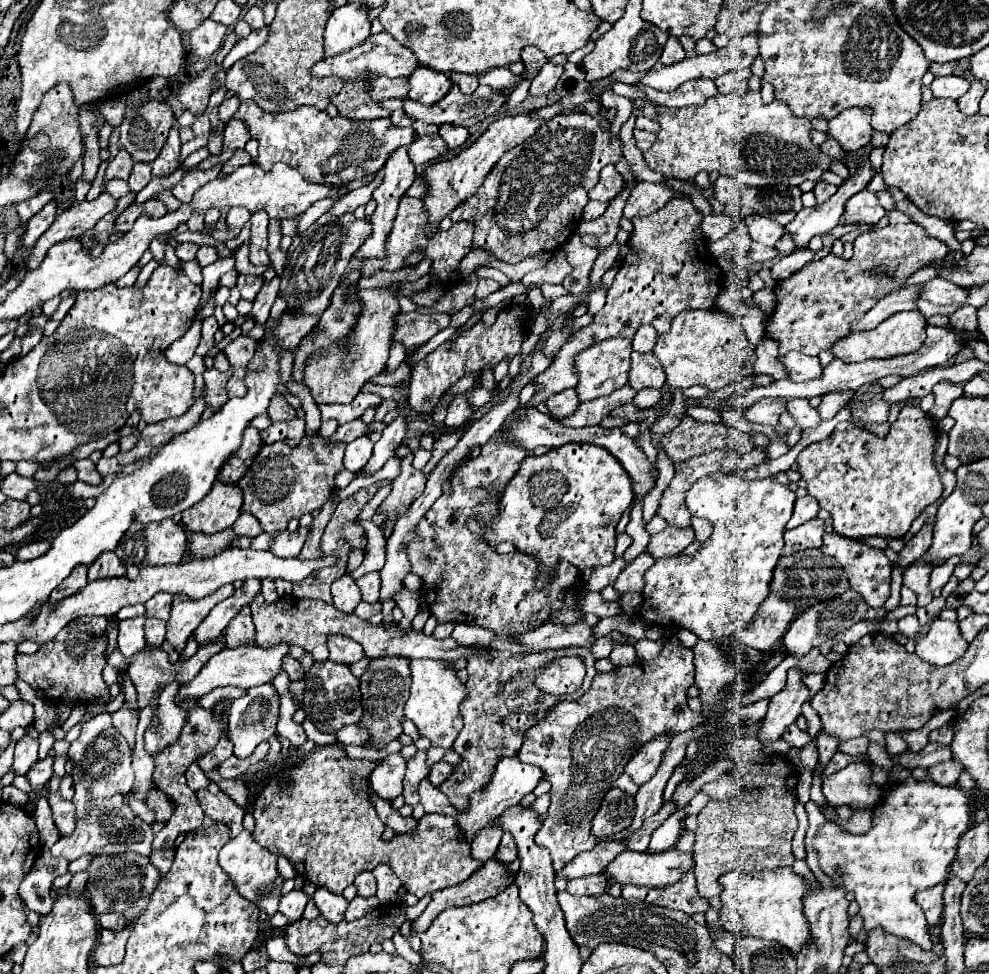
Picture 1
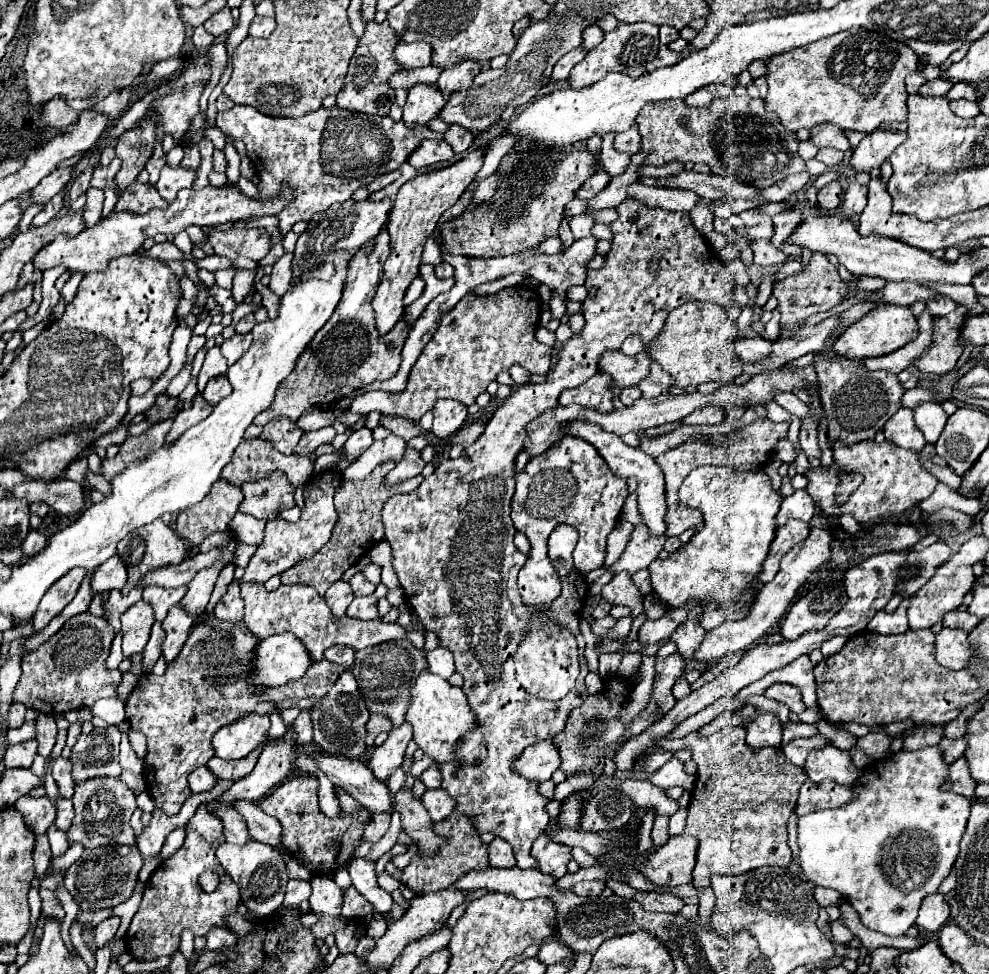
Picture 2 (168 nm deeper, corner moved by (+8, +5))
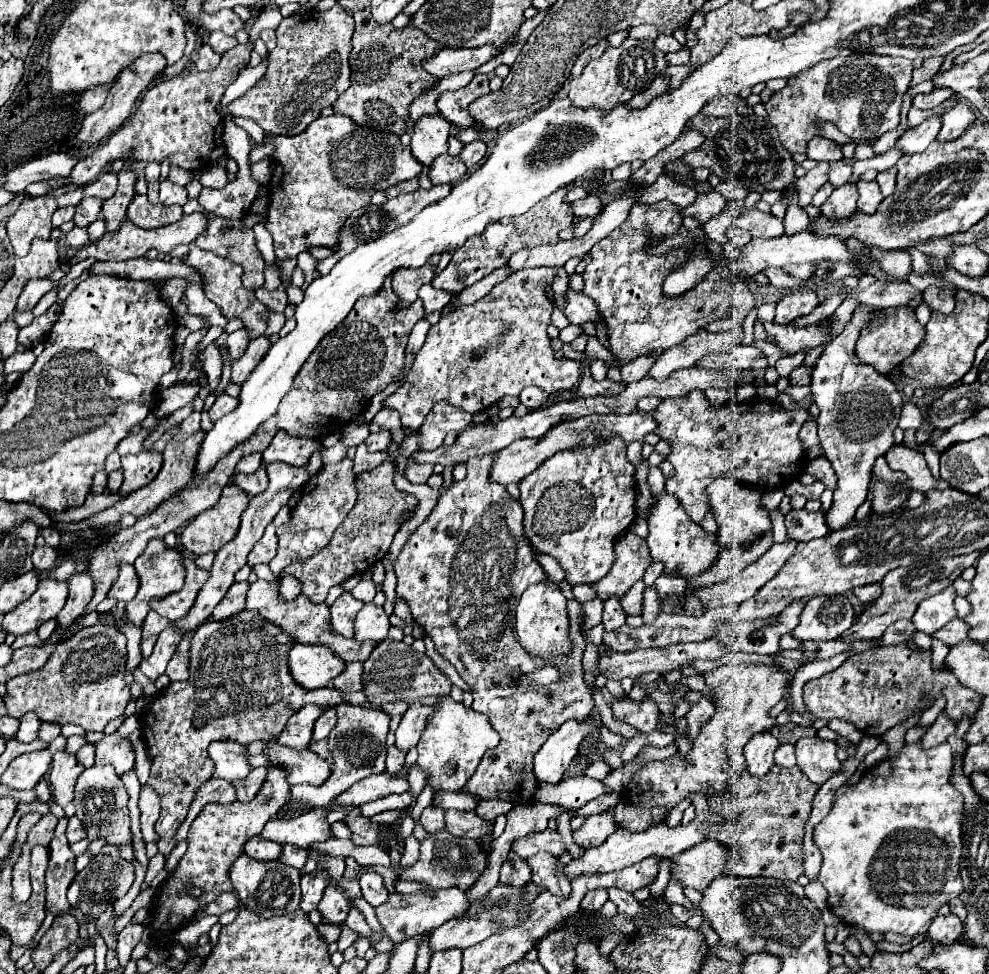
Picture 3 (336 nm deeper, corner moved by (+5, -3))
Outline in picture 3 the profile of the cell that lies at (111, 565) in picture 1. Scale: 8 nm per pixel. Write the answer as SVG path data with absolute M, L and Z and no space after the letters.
M121 564L119 566L119 576L117 580L113 582L111 590L109 590L109 598L115 598L115 600L133 600L135 594L137 594L139 586L137 586L137 572L135 572L135 566L133 564Z

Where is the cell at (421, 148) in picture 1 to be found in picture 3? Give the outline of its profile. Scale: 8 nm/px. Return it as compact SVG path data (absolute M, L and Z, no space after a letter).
M443 154L439 156L439 160L435 160L435 164L431 166L429 178L433 180L433 184L447 184L453 180L461 180L467 172L467 166L463 164L463 160L459 156L449 156Z

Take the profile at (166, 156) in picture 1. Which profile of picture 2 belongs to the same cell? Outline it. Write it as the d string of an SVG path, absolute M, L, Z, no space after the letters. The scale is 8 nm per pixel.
M156 144L154 146L154 154L150 156L150 160L148 160L148 164L146 164L146 170L148 170L148 174L150 174L150 184L154 186L156 184L156 180L158 180L158 174L160 174L160 170L166 166L166 152L162 150L162 144Z

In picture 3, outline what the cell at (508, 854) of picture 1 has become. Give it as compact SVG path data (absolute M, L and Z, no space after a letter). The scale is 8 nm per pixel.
M509 852L507 860L503 862L503 868L501 868L501 884L513 886L513 888L523 888L529 880L531 880L529 864L523 858L515 856L515 852Z

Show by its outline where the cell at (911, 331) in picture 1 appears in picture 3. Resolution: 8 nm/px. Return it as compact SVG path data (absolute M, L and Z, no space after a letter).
M907 304L887 308L887 310L877 310L871 316L871 322L867 328L861 330L859 340L857 340L857 358L863 364L875 366L877 372L889 374L895 370L905 358L909 358L921 344L925 342L925 326L921 326L915 318L915 310Z

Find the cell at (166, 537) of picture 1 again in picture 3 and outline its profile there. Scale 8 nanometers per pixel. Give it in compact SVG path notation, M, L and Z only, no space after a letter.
M151 540L151 544L147 544L143 556L139 556L133 566L139 574L141 586L139 586L139 592L133 598L133 602L127 602L127 618L129 618L131 624L141 626L147 612L149 612L149 602L151 600L161 600L161 598L165 598L165 596L169 596L169 594L183 588L185 568L181 566L181 552L175 550L175 548L165 548L161 540Z

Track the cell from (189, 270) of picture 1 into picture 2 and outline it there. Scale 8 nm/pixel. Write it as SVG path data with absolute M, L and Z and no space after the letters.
M181 232L174 237L173 243L182 250L187 257L193 257L192 255L192 243L186 232Z

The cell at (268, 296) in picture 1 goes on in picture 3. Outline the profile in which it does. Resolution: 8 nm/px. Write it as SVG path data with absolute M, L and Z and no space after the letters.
M241 328L241 330L237 330L237 332L233 332L233 334L227 336L227 340L225 340L223 346L227 348L227 356L231 358L231 362L237 360L245 352L247 342L249 342L249 338L247 338L247 330L245 328Z

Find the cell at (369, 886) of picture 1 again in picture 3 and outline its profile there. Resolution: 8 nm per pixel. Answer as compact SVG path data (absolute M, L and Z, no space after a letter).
M375 872L363 874L363 876L359 878L359 884L361 884L361 894L363 894L363 898L365 898L373 908L377 908L379 904L385 904L385 902L387 902L389 892L387 892L387 888L385 888L385 884L383 884L383 878L381 878L379 874L375 874Z

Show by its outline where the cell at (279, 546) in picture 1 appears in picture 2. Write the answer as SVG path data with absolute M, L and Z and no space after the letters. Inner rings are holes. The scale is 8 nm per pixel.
M326 470L326 474L316 474L310 480L310 494L306 498L306 506L302 510L302 516L296 524L290 524L286 520L270 520L266 522L264 528L264 540L258 546L256 554L250 558L248 568L244 570L244 576L238 580L238 584L246 584L246 582L258 582L264 584L268 578L272 578L274 574L282 574L288 568L292 568L298 560L302 558L312 558L312 554L324 546L330 538L330 532L334 528L336 522L336 508L332 502L334 490L340 484L340 476L338 470ZM322 486L322 488L318 488Z

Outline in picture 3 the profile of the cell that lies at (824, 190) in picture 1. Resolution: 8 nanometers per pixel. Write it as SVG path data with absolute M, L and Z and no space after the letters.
M845 184L833 190L833 194L827 198L827 202L821 206L821 214L827 216L829 220L835 218L847 218L857 210L857 186L855 184Z

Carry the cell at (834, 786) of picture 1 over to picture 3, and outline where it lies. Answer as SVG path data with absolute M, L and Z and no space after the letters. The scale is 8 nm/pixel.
M819 736L801 738L795 744L797 766L815 784L827 782L835 772L839 772L841 762L837 760L837 744L833 740L823 740Z

